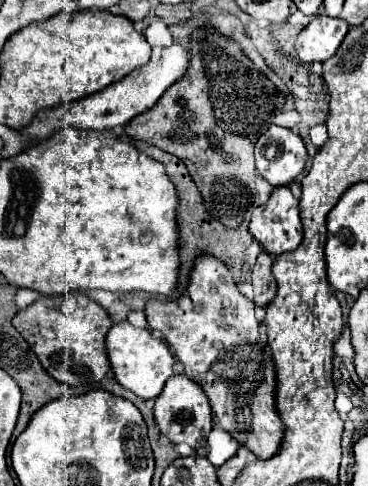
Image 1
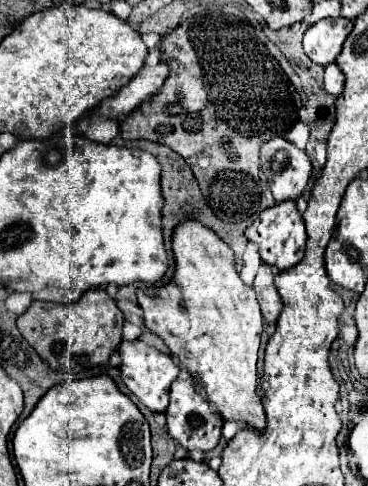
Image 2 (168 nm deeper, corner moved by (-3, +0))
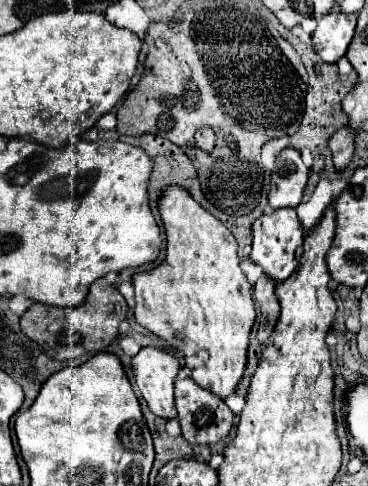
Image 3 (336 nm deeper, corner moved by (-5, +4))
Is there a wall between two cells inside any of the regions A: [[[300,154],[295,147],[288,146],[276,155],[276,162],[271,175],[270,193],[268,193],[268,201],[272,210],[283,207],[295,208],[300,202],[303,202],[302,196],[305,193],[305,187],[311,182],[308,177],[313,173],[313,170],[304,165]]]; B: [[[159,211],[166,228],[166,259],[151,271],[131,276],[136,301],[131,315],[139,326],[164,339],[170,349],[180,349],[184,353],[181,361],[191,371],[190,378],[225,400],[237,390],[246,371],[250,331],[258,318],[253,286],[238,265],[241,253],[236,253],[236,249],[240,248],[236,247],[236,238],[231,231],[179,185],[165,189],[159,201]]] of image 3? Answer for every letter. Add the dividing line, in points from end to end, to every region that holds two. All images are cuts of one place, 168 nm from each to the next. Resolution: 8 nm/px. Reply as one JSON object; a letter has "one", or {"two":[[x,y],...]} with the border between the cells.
{"A":"one","B":"one"}

